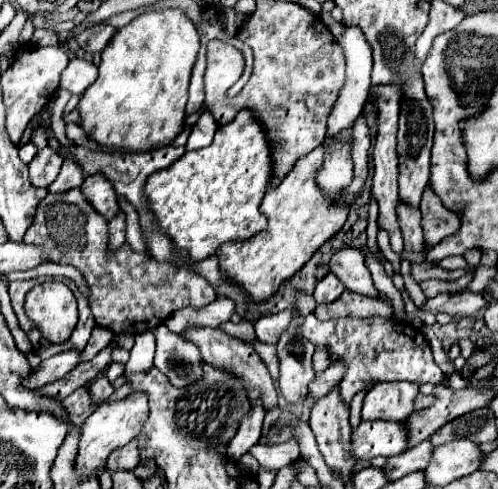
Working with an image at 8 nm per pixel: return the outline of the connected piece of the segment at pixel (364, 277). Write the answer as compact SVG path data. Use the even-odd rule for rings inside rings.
M340 248L338 252L334 252L330 258L330 272L336 274L348 290L364 296L378 296L360 250Z

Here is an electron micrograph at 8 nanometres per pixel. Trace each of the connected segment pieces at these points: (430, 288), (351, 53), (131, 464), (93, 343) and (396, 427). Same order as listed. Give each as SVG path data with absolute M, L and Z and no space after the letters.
M466 274L464 278L460 278L460 280L456 280L454 284L452 282L442 282L442 280L424 280L422 284L420 284L420 288L422 288L422 292L426 294L426 298L432 298L432 296L436 296L436 294L440 294L440 292L458 292L458 290L462 290L466 284L470 282L470 276Z
M344 26L342 38L340 38L340 46L344 50L344 58L346 58L346 82L340 90L340 96L336 100L336 106L328 118L328 132L326 138L334 136L336 132L348 128L354 124L354 120L360 116L360 112L364 110L364 104L368 100L370 94L370 70L372 70L372 50L364 38L364 32L358 26Z
M134 438L128 446L124 448L116 448L116 452L112 452L112 456L108 456L108 470L134 470L138 466L140 458L138 458L138 438Z
M94 326L94 332L92 332L92 336L90 336L90 340L88 340L86 348L84 348L84 352L82 352L82 360L80 360L80 362L92 360L92 356L96 356L102 348L106 348L106 346L110 344L112 336L114 336L114 334L110 334L108 328Z
M368 420L352 430L352 456L356 460L372 460L374 456L398 456L408 450L408 426L394 420Z

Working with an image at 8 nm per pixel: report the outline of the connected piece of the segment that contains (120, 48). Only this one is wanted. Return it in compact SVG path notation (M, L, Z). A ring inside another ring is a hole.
M180 8L148 10L136 16L124 28L120 28L108 42L108 48L104 48L98 66L98 78L94 80L94 84L86 88L78 106L80 126L84 128L88 138L106 146L120 148L122 152L148 152L150 148L170 144L174 136L182 132L184 126L188 82L192 66L196 62L198 48L198 30Z

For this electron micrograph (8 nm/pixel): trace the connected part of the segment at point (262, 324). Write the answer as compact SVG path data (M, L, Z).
M286 308L278 314L258 318L258 322L254 324L256 338L260 338L260 342L266 342L266 344L276 344L280 332L284 332L284 328L288 328L288 324L292 324L292 320L296 320L296 316L300 316L300 312L296 312L296 308Z

